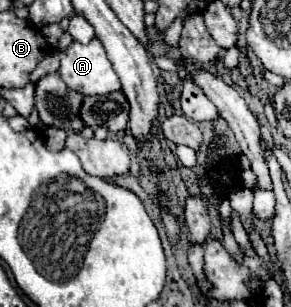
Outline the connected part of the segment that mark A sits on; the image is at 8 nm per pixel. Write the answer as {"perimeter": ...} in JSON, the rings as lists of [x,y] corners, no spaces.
{"perimeter":[[[98,38],[88,44],[74,42],[60,56],[60,76],[70,86],[84,96],[110,94],[122,88],[108,54]]]}

